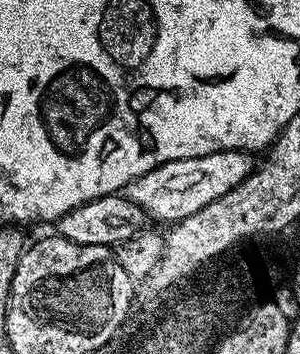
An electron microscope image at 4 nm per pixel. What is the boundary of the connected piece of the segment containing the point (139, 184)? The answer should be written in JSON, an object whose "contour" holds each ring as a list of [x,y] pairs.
{"contour":[[[226,149],[213,155],[170,161],[132,181],[125,195],[145,210],[148,218],[174,223],[189,215],[197,215],[201,207],[207,207],[213,199],[233,191],[233,187],[241,184],[257,168],[257,161],[251,157],[254,156],[242,149]]]}

